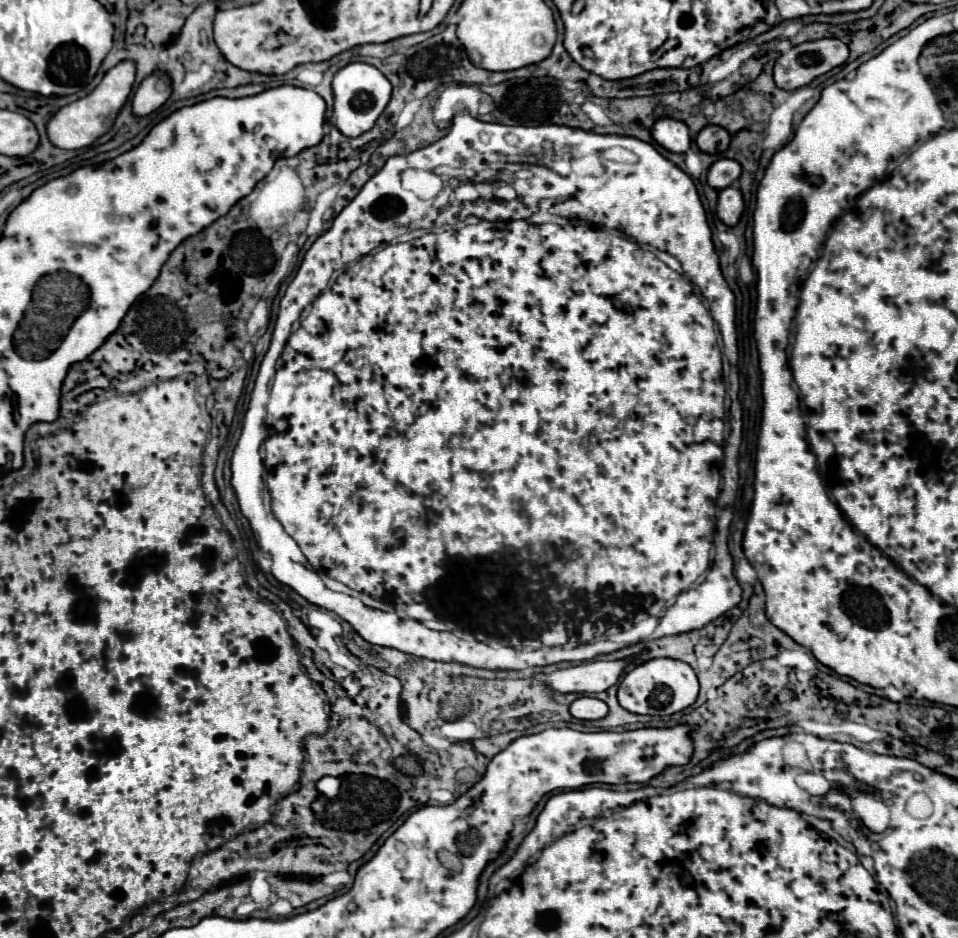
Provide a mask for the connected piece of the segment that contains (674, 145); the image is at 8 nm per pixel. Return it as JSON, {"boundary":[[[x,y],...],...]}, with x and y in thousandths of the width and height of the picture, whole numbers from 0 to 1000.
{"boundary":[[[690,127],[682,133],[682,146],[688,155],[703,163],[717,163],[721,157],[719,135],[713,129]]]}

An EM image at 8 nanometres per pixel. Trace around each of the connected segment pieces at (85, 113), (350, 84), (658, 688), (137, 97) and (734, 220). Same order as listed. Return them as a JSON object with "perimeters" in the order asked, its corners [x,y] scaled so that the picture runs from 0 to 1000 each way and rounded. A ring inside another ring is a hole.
{"perimeters":[[[[126,65],[118,74],[110,78],[105,88],[87,106],[80,106],[68,114],[64,114],[49,131],[49,144],[51,150],[62,159],[85,159],[95,155],[99,148],[110,144],[124,120],[124,116],[130,112],[137,93],[141,86],[141,67],[139,65]]],[[[364,67],[358,74],[354,74],[352,80],[348,82],[348,101],[350,101],[350,114],[348,114],[350,135],[362,146],[375,146],[377,142],[385,140],[391,133],[394,125],[404,114],[408,106],[408,88],[389,69]]],[[[686,703],[686,705],[669,707],[661,715],[657,715],[652,724],[646,728],[644,745],[646,752],[659,760],[692,764],[692,762],[709,760],[719,752],[723,752],[728,739],[730,739],[730,728],[725,715],[717,707],[703,703]]],[[[160,78],[149,88],[139,101],[137,116],[141,125],[153,125],[162,116],[166,116],[178,101],[178,88],[172,78]]],[[[767,199],[755,201],[751,206],[751,216],[748,216],[748,231],[757,238],[757,240],[769,240],[776,227],[776,210],[773,204]]]]}

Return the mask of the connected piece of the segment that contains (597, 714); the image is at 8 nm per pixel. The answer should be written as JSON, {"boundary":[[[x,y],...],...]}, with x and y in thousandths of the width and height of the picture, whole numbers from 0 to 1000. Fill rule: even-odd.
{"boundary":[[[604,743],[596,749],[594,756],[596,756],[596,762],[600,767],[609,767],[609,769],[629,767],[634,760],[634,752],[621,743]]]}

